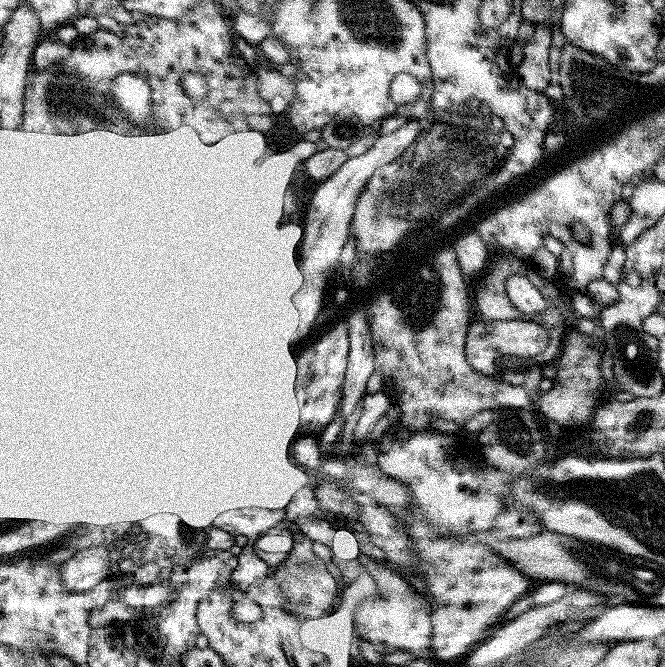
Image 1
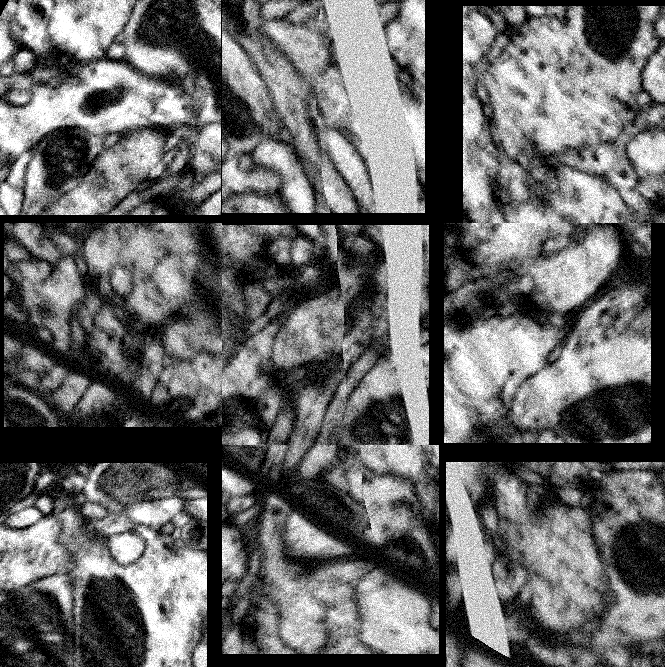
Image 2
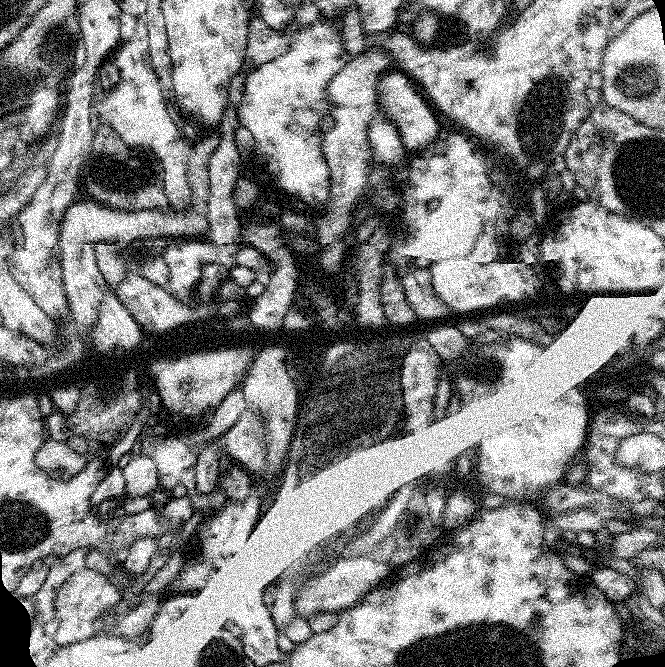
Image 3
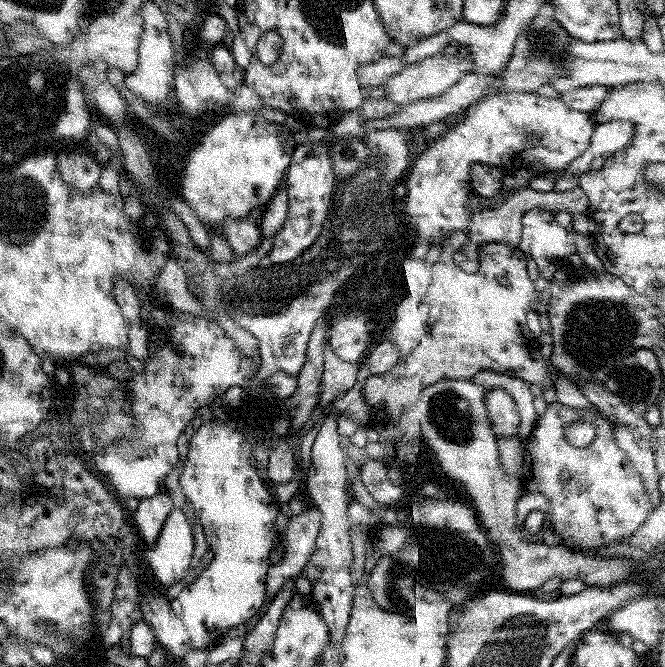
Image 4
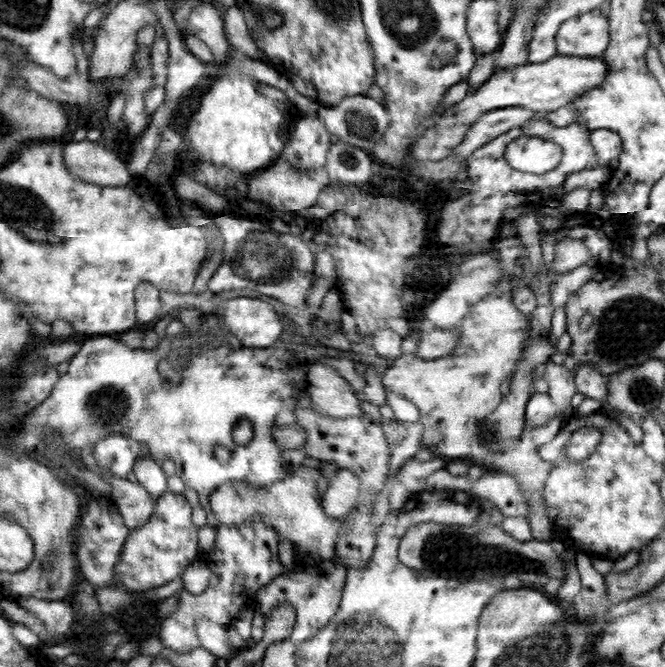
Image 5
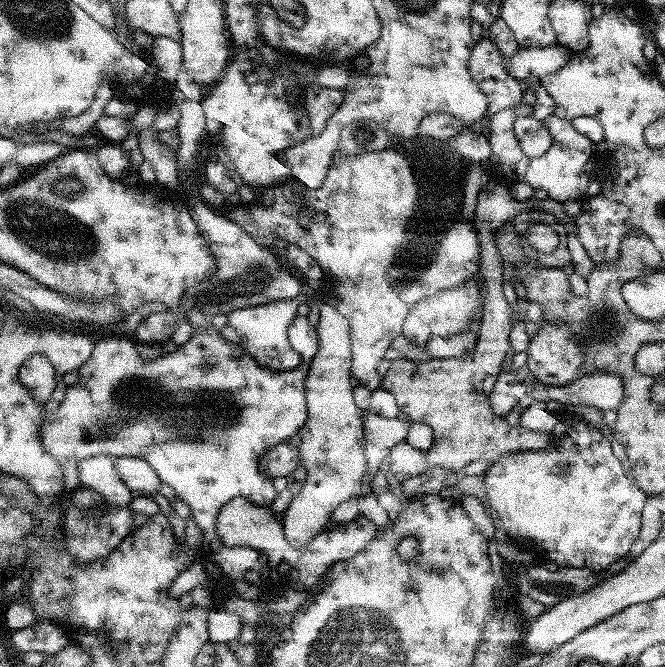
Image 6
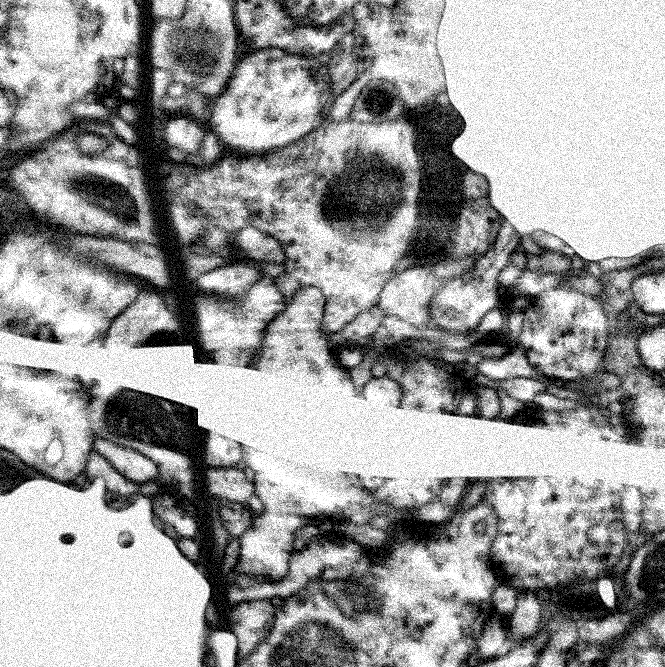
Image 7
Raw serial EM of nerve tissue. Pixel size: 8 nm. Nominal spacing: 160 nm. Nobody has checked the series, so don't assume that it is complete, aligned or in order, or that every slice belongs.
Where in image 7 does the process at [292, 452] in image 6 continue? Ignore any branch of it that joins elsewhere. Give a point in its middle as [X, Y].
[230, 485]

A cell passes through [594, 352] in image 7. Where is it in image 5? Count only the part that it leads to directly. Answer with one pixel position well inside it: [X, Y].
[589, 382]

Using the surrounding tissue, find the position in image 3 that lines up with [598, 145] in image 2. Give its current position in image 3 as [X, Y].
[249, 48]

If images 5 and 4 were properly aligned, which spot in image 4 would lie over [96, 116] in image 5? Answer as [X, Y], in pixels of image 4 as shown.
[112, 107]

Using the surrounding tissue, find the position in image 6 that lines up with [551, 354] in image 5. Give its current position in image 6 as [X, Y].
[519, 351]

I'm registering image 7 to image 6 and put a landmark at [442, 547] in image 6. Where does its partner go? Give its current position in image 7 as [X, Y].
[405, 575]

